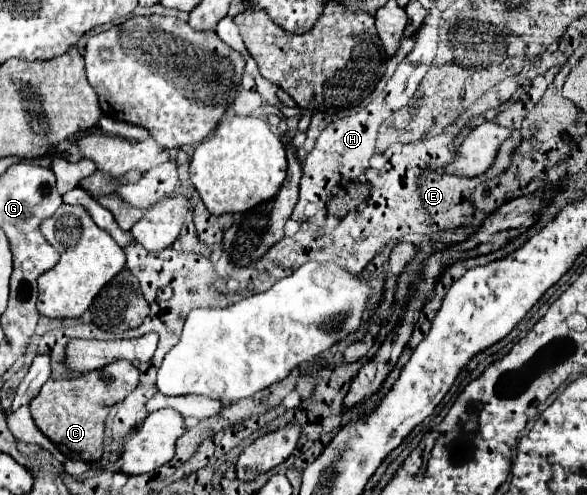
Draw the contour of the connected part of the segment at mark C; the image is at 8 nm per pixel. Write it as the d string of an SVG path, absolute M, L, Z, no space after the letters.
M113 361L103 369L83 373L77 379L65 379L65 381L47 381L41 389L41 393L29 403L31 417L37 423L37 427L61 449L61 453L67 459L81 459L87 463L93 463L103 453L103 423L107 417L107 411L111 405L123 401L139 383L139 371L129 361Z

